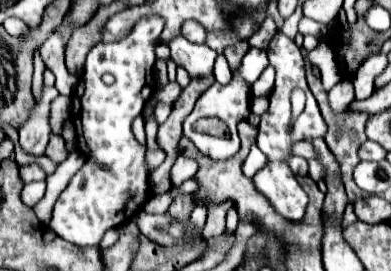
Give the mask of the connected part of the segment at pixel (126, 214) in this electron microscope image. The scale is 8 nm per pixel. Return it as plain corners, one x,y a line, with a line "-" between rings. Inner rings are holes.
143,18
123,40
99,42
87,54
85,72
71,106
71,118
77,130
77,146
85,154
87,162
57,198
53,218
49,222
49,228
57,236
75,246
99,244
109,228
117,228
119,224
133,218
149,194
143,158
145,148
137,144
129,128
129,116
142,114
146,101
141,97
141,92
147,90
147,74
153,76
155,46
161,30
161,18
-
105,72
115,76
111,86
103,84
101,80
-
99,164
103,164
105,170
101,170

